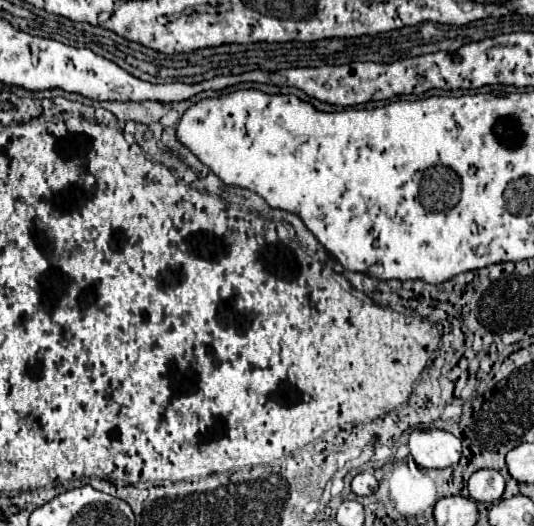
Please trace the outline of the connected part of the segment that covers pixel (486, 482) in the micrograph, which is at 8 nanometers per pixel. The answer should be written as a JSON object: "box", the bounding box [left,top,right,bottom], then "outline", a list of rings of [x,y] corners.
{"box":[469,469,505,501],"outline":[[[481,469],[469,477],[469,497],[475,501],[499,501],[505,489],[505,479],[495,469]]]}

